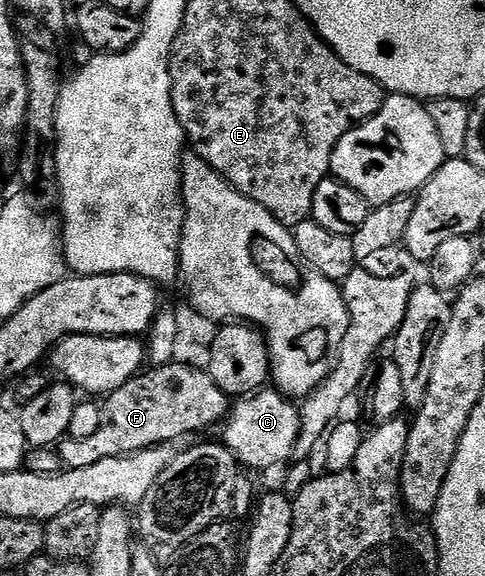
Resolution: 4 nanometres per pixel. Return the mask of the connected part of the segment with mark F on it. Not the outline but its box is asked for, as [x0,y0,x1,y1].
[59,364,231,470]

